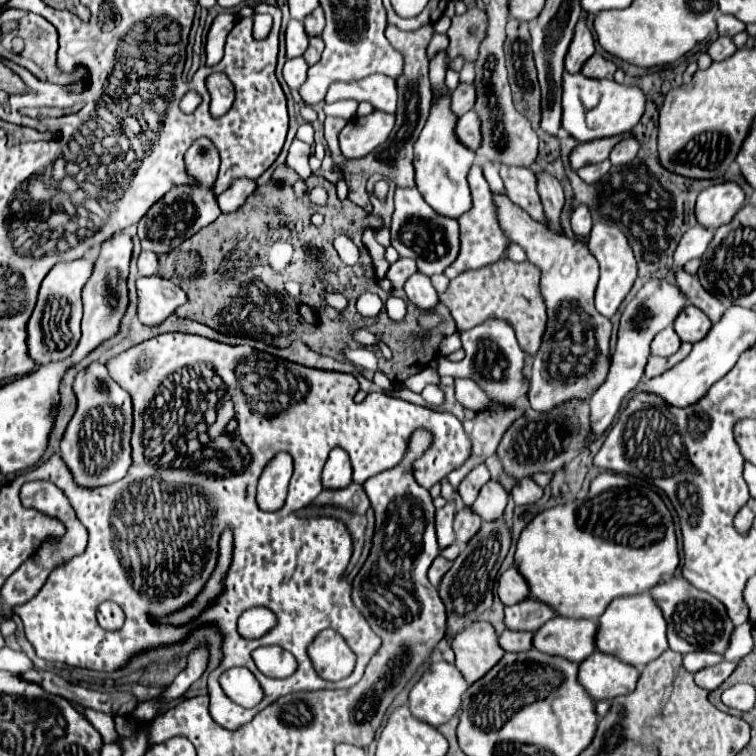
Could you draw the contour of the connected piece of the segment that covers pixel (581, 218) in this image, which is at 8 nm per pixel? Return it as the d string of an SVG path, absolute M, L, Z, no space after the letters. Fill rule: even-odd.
M584 204L574 206L572 216L570 216L570 224L572 224L572 230L578 238L586 238L592 228L592 216L590 216L588 206L584 206Z

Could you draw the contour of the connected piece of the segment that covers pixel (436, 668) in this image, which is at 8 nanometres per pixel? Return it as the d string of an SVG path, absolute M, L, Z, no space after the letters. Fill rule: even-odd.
M444 660L434 662L424 674L422 678L414 684L414 688L410 690L410 712L414 718L428 722L432 726L440 726L446 724L460 708L460 700L464 690L468 688L468 682L464 680L464 676L460 674L460 670L456 670L454 664L448 664Z

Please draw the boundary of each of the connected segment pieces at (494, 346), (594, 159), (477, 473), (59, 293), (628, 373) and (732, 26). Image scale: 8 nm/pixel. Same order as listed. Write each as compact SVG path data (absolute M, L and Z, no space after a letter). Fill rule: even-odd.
M488 320L472 330L460 332L462 348L466 350L466 356L462 362L450 362L446 358L438 364L438 374L448 374L454 378L472 378L476 384L492 398L492 402L500 406L516 406L518 398L528 396L528 376L524 374L524 358L526 354L520 350L514 330L504 320Z
M600 138L596 142L584 142L584 144L578 144L572 152L570 152L570 168L572 170L578 170L586 164L598 164L598 162L604 162L612 150L612 146L620 140L618 138Z
M480 464L480 466L476 466L476 468L460 482L458 494L462 496L462 500L464 500L466 506L472 506L472 502L476 500L480 488L482 488L488 480L490 480L490 472L488 472L486 464Z
M74 260L74 262L60 262L56 264L46 280L40 286L38 302L32 312L32 318L28 320L28 356L36 364L48 364L68 358L80 340L80 320L82 320L82 302L80 292L86 284L86 278L92 274L92 260ZM44 316L50 316L46 320L54 322L54 332L44 332Z
M650 280L648 284L642 286L642 290L624 308L622 318L620 318L620 328L618 328L618 342L616 342L616 350L612 354L608 376L606 376L604 384L592 394L592 400L590 400L590 404L592 404L590 406L590 426L596 436L604 434L604 430L612 424L616 412L620 410L622 398L626 394L630 394L632 390L636 390L636 386L644 374L646 360L650 356L652 338L660 330L664 330L666 326L670 326L674 322L674 318L680 314L684 304L686 304L686 300L678 286L668 284L666 280Z
M728 14L718 16L716 22L718 22L718 34L720 36L734 36L734 34L738 34L738 32L742 32L746 28L744 22L740 22L738 18L732 18Z

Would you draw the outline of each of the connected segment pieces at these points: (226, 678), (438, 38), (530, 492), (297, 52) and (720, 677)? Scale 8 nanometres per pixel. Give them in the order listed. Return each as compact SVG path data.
M230 668L220 676L220 686L230 700L244 708L254 708L262 700L262 688L248 668Z
M434 34L432 42L428 44L428 60L436 56L436 50L446 50L448 48L448 38L446 34Z
M522 478L514 488L512 488L512 500L516 506L524 504L534 504L542 498L542 488L532 480L532 478Z
M290 20L286 28L286 54L288 58L302 56L308 48L308 36L304 32L304 24L298 20Z
M724 660L720 664L716 664L716 666L708 666L704 670L698 670L694 678L696 678L698 686L702 686L706 690L714 690L714 688L718 688L734 672L734 668L736 668L734 662L726 662Z

